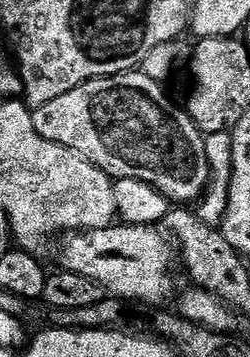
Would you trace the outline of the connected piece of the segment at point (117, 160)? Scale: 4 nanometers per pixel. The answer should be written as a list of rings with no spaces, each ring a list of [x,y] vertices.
[[[148,72],[116,74],[106,78],[87,80],[55,100],[33,110],[35,132],[44,140],[57,142],[73,149],[99,167],[113,180],[134,178],[155,188],[173,204],[193,204],[209,186],[209,150],[205,147],[206,135],[201,133],[180,105],[169,99],[161,82],[151,80]]]

